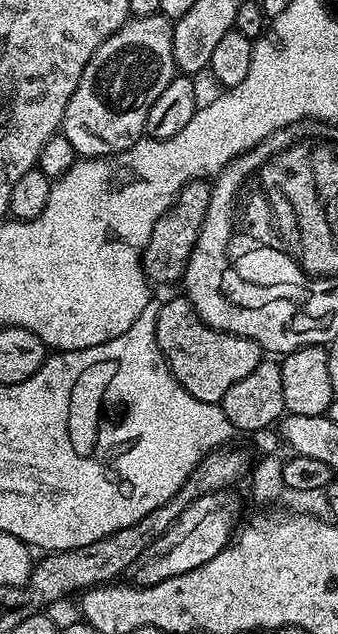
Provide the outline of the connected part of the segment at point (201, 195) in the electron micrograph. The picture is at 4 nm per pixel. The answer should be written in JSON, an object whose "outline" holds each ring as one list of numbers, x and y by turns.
{"outline":[[209,180,190,181,180,191,172,208,164,211,164,215,160,215,160,219,156,219,156,227,152,227,152,235,142,252,142,270,147,281,158,286,170,285,173,281,181,282,183,280,186,264,196,247,200,227,204,223,204,215,208,215,211,188]]}

